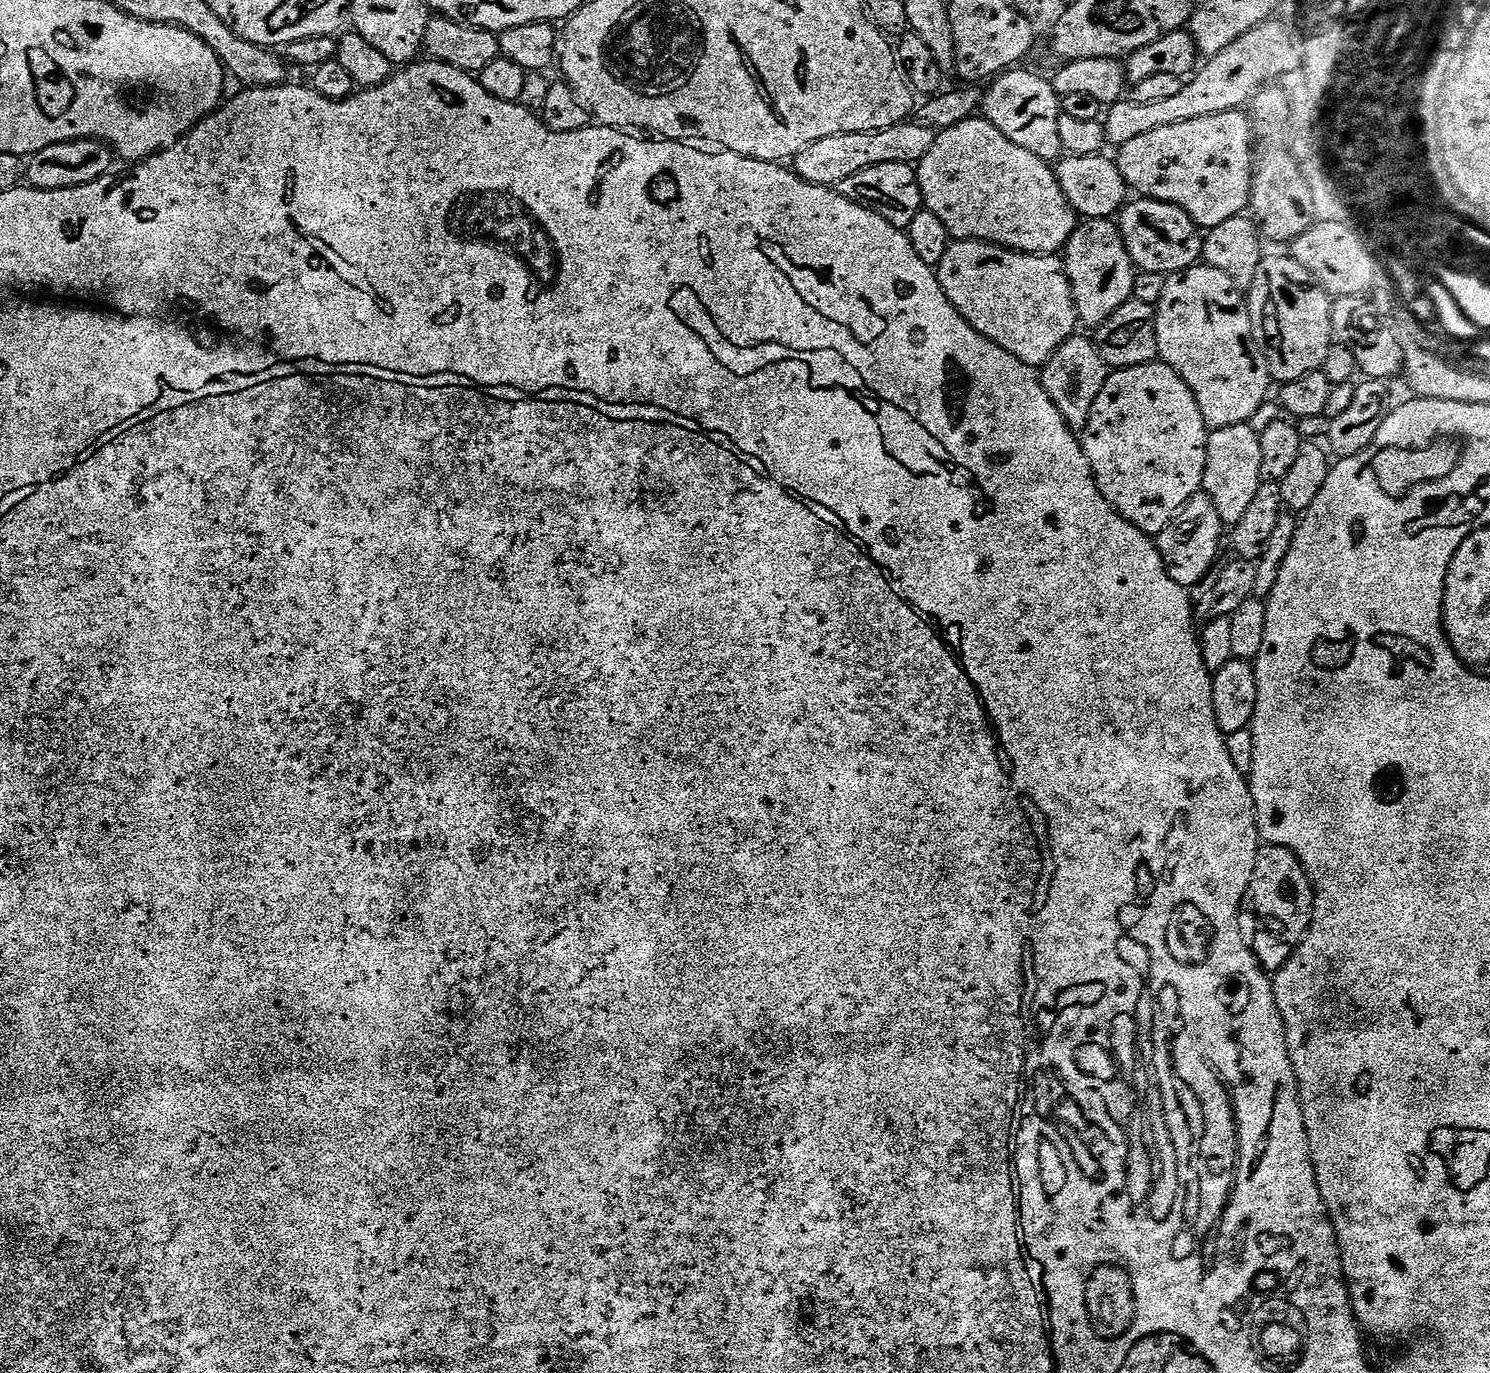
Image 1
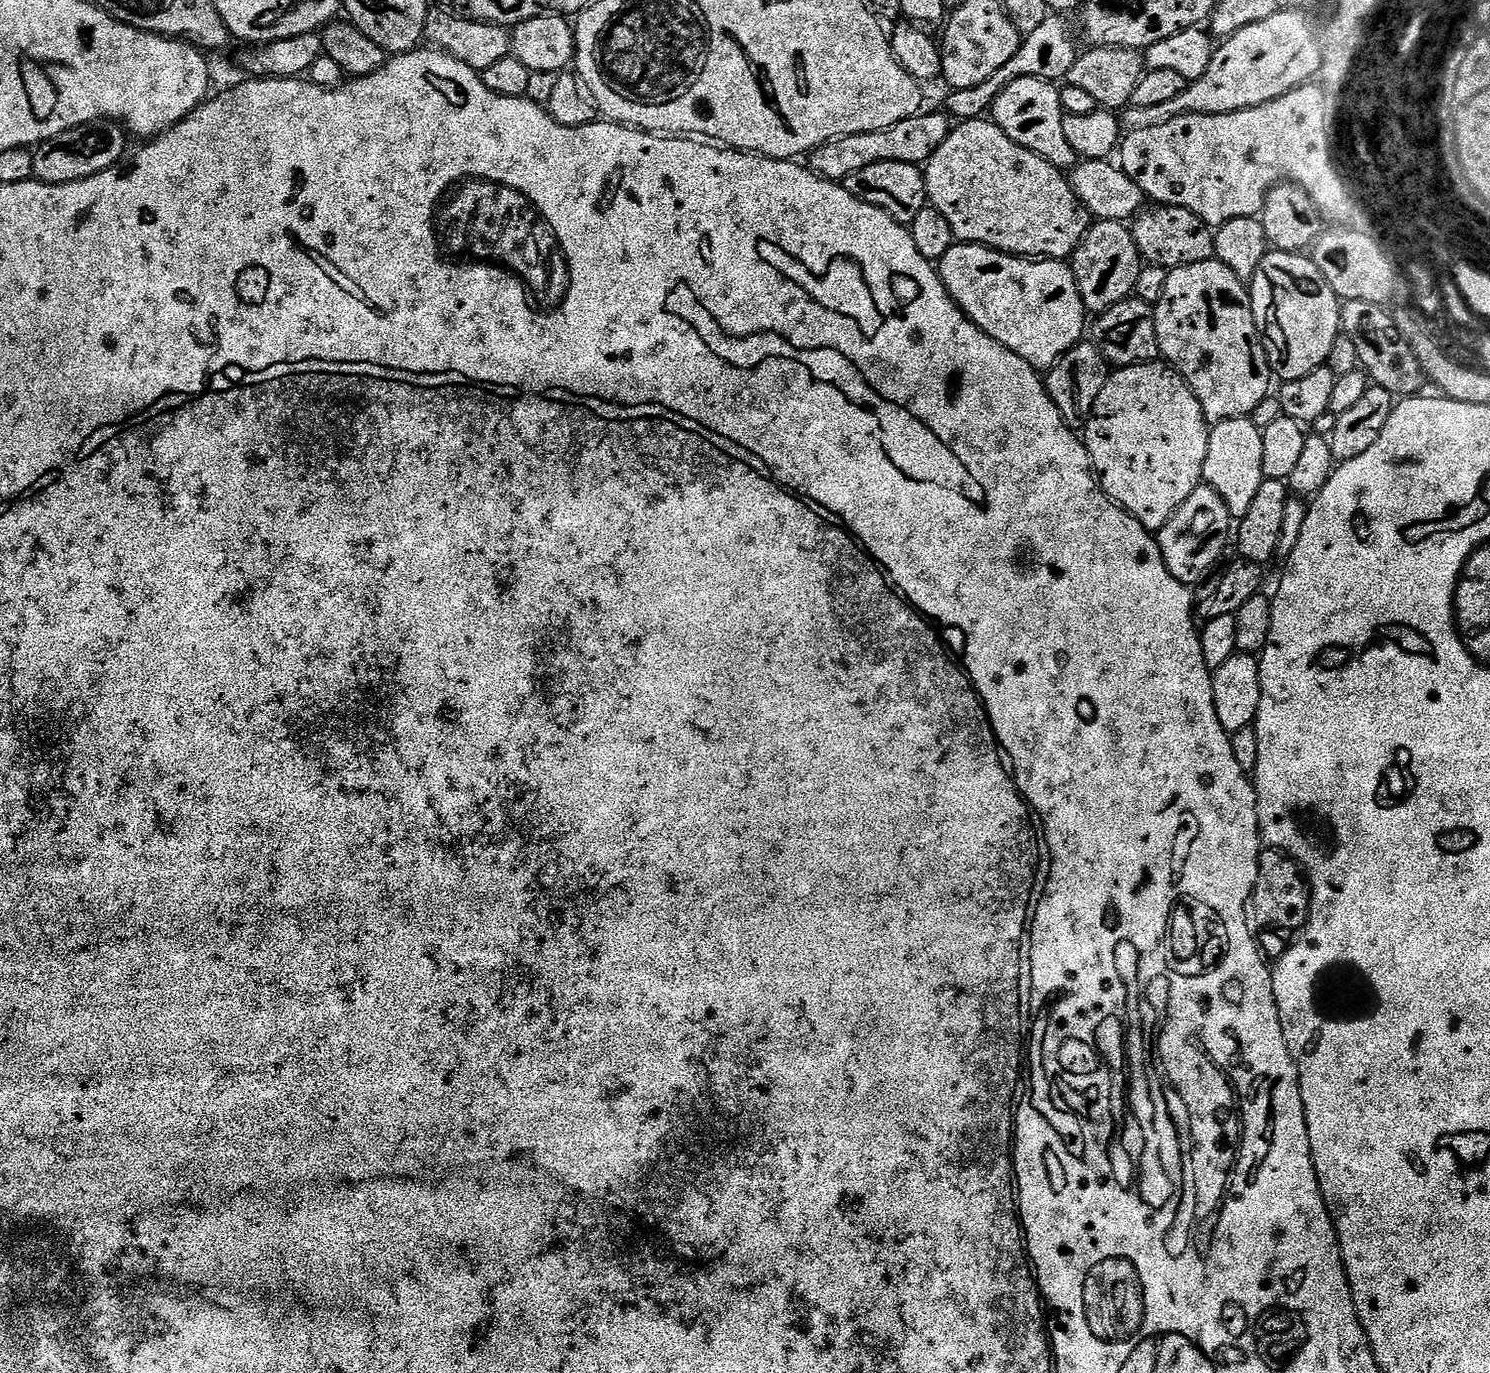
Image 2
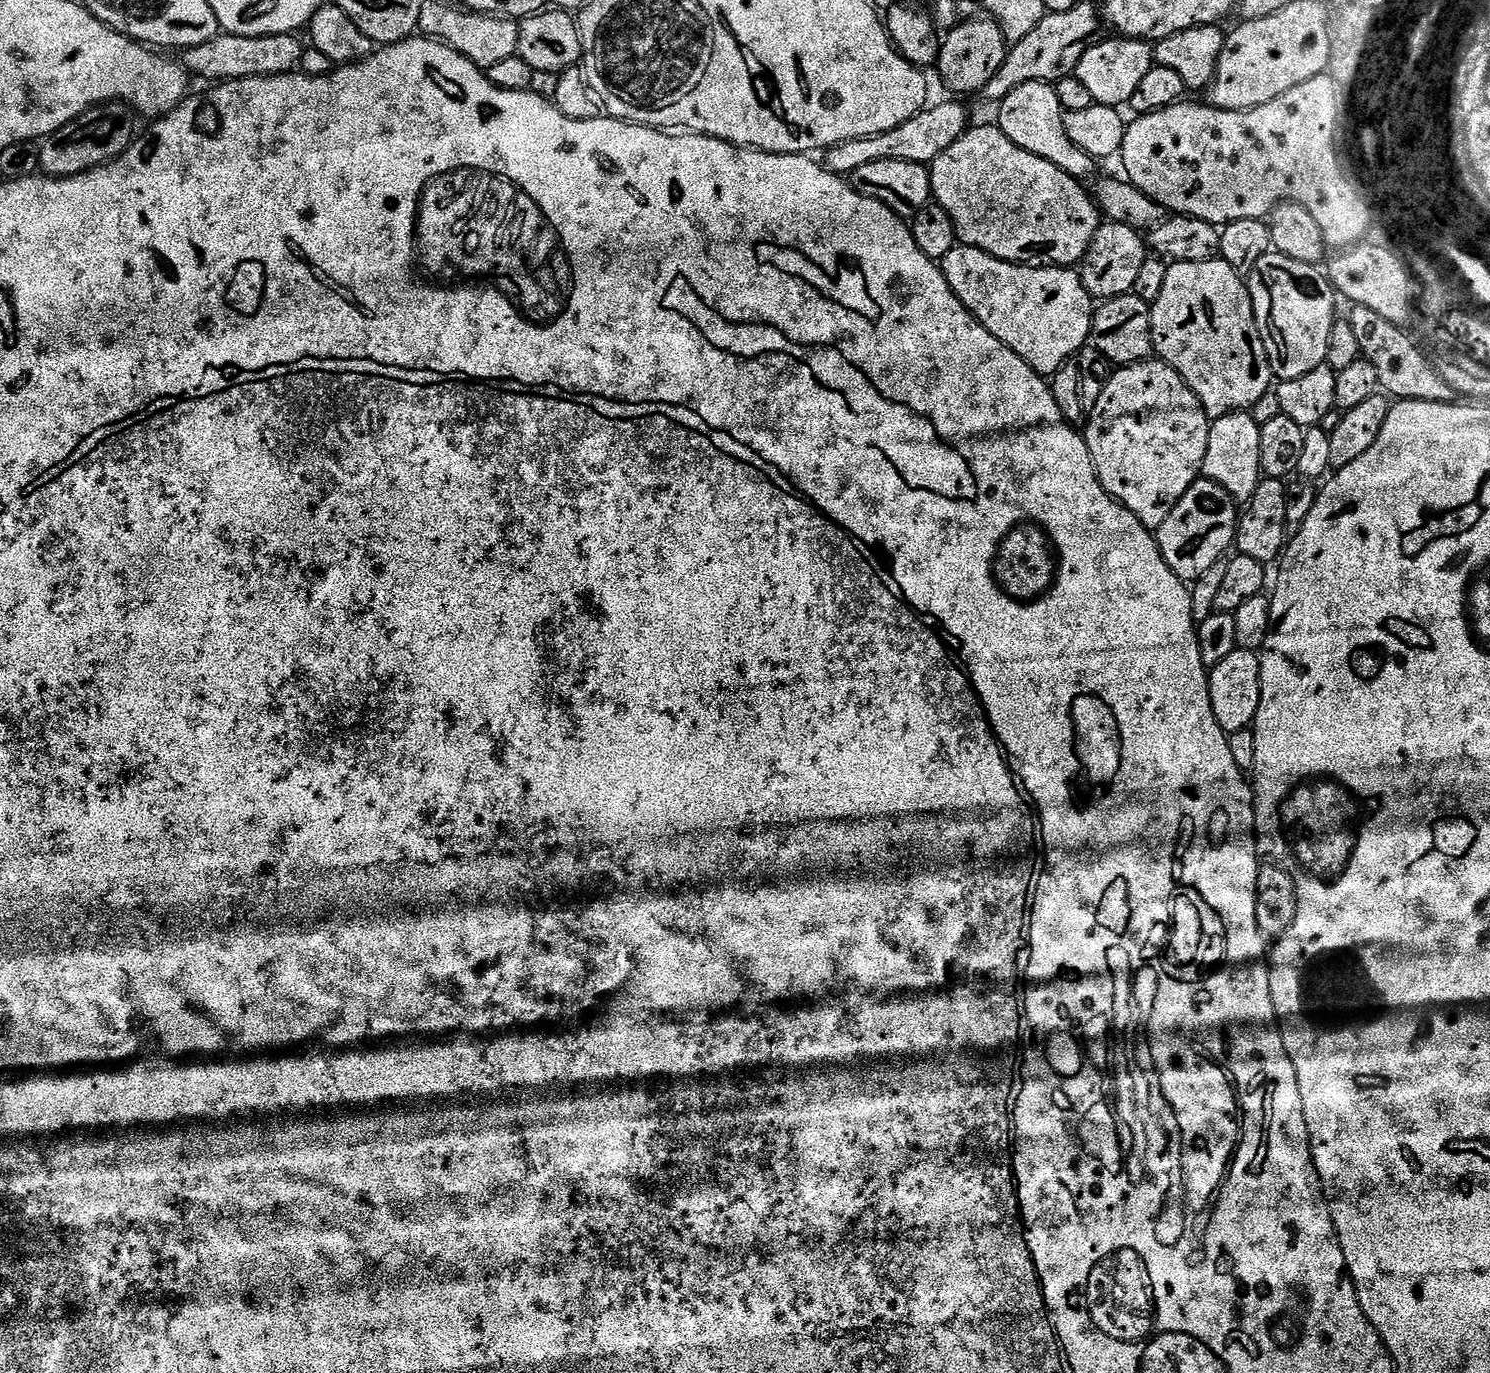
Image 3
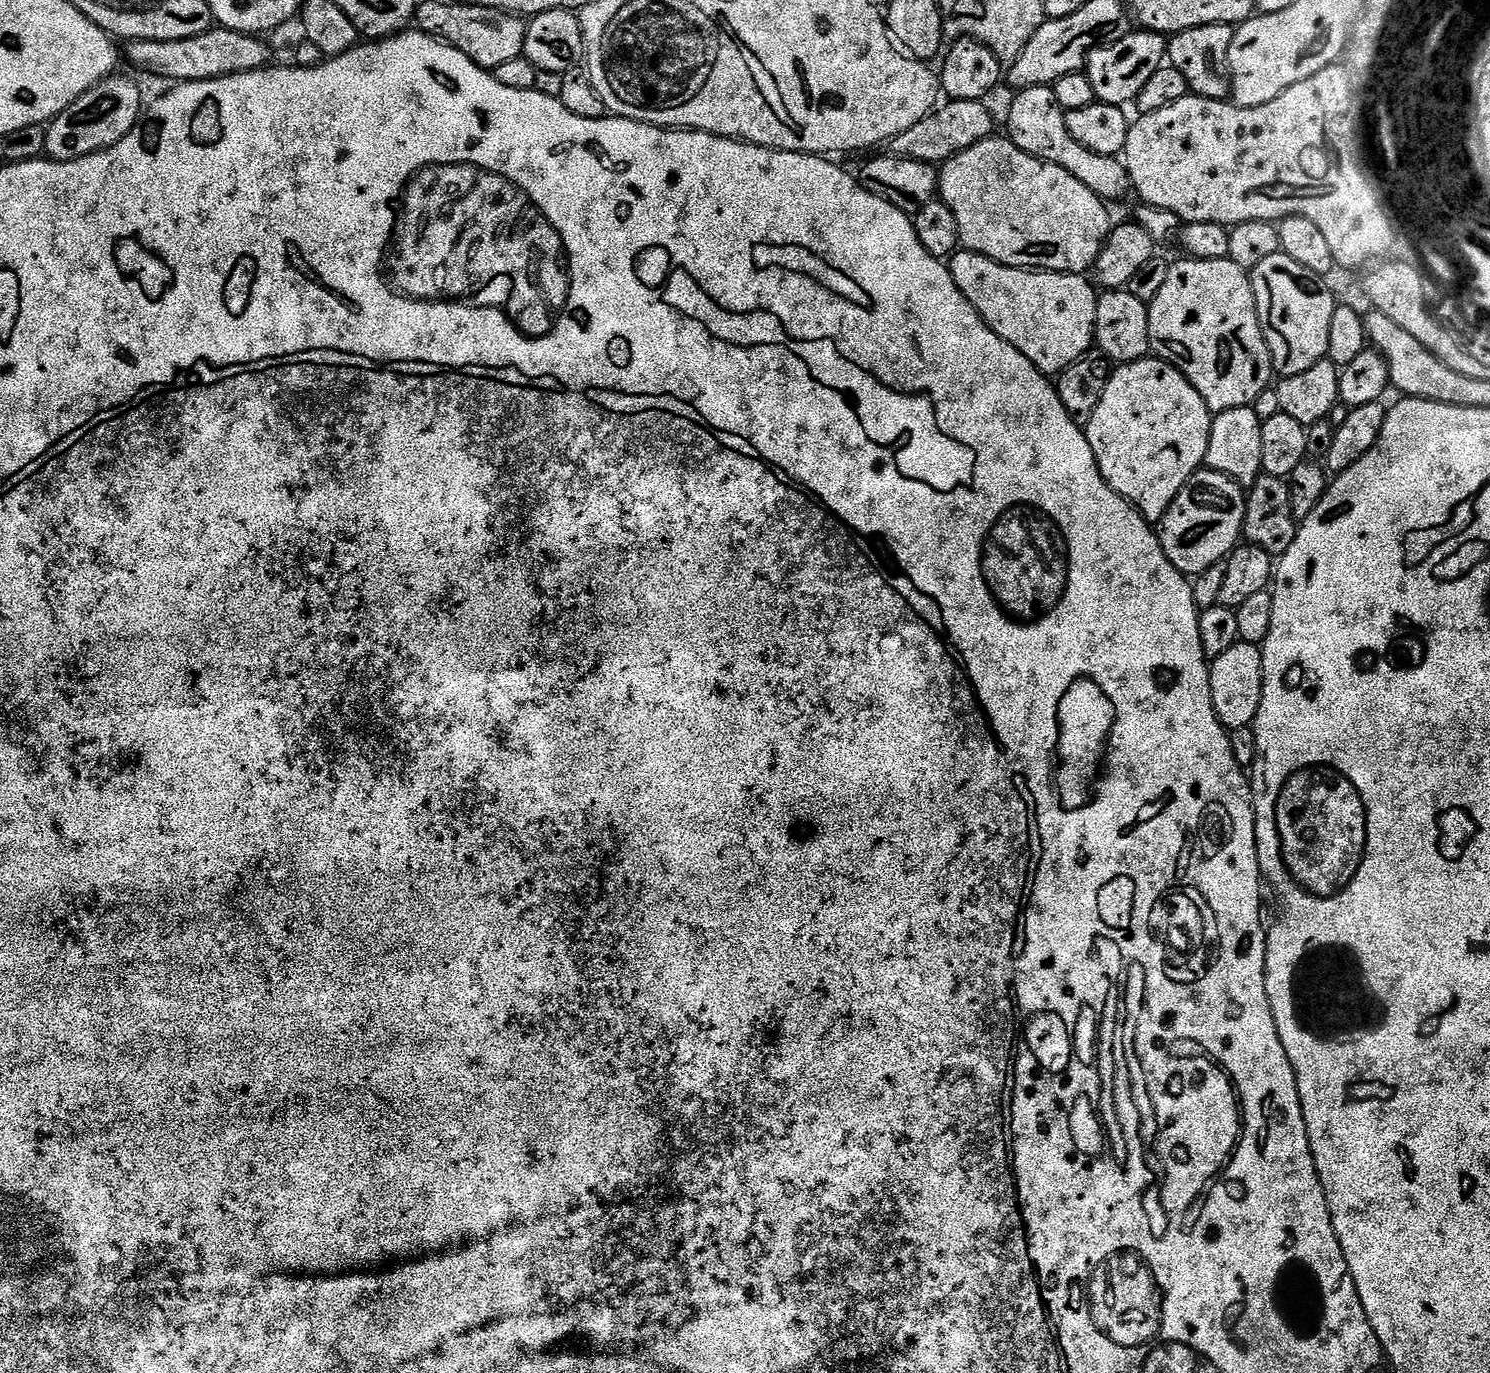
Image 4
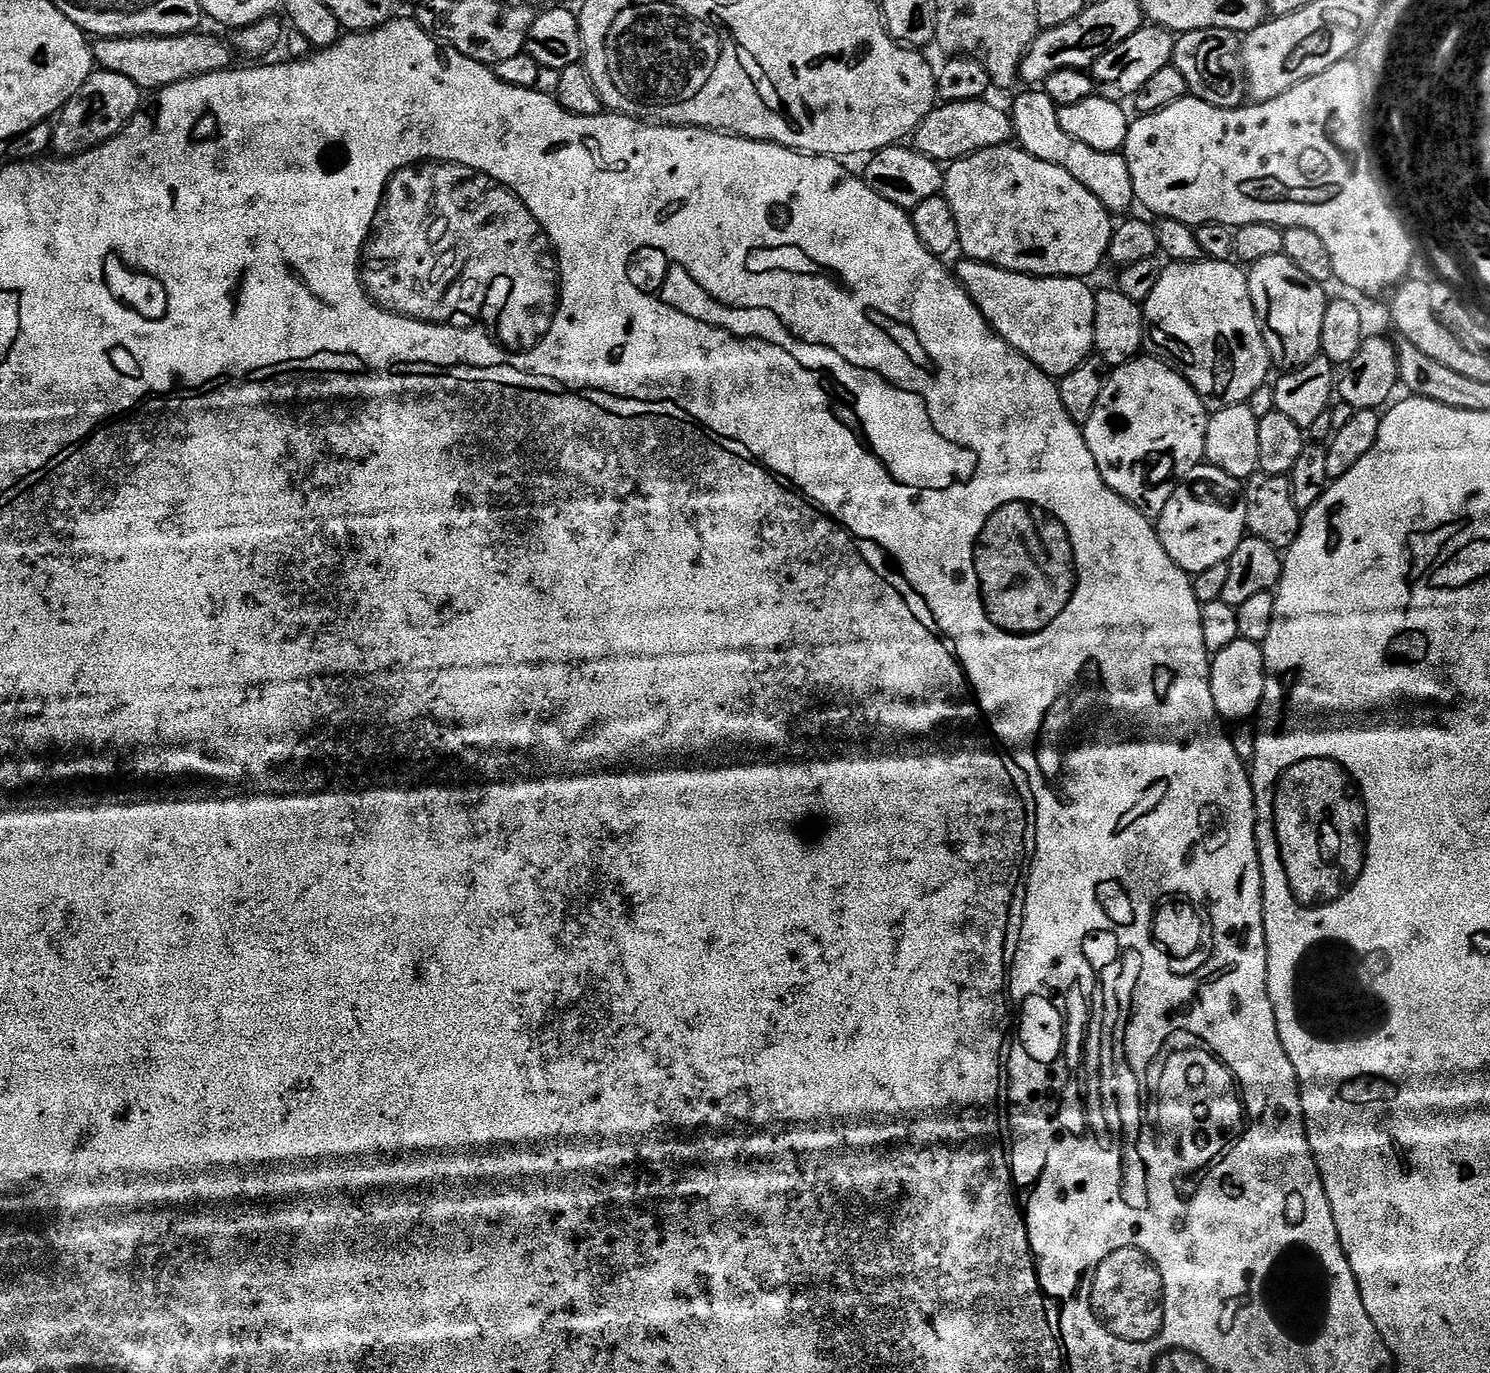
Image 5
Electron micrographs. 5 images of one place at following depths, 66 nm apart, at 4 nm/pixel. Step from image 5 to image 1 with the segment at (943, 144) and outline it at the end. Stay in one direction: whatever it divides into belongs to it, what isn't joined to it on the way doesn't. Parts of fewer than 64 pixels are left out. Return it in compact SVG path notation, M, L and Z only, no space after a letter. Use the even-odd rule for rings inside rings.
M915 122L895 124L882 130L855 132L854 134L834 134L834 138L822 138L822 142L814 142L814 146L806 146L802 154L794 161L796 175L806 182L823 188L836 188L846 178L858 174L862 170L870 170L870 166L882 166L886 162L919 165L920 160L934 146L937 133L931 128Z

